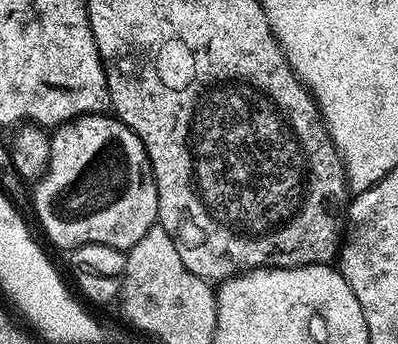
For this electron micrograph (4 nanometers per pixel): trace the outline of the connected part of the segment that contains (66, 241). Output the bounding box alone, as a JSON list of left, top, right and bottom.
[30,112,158,252]

